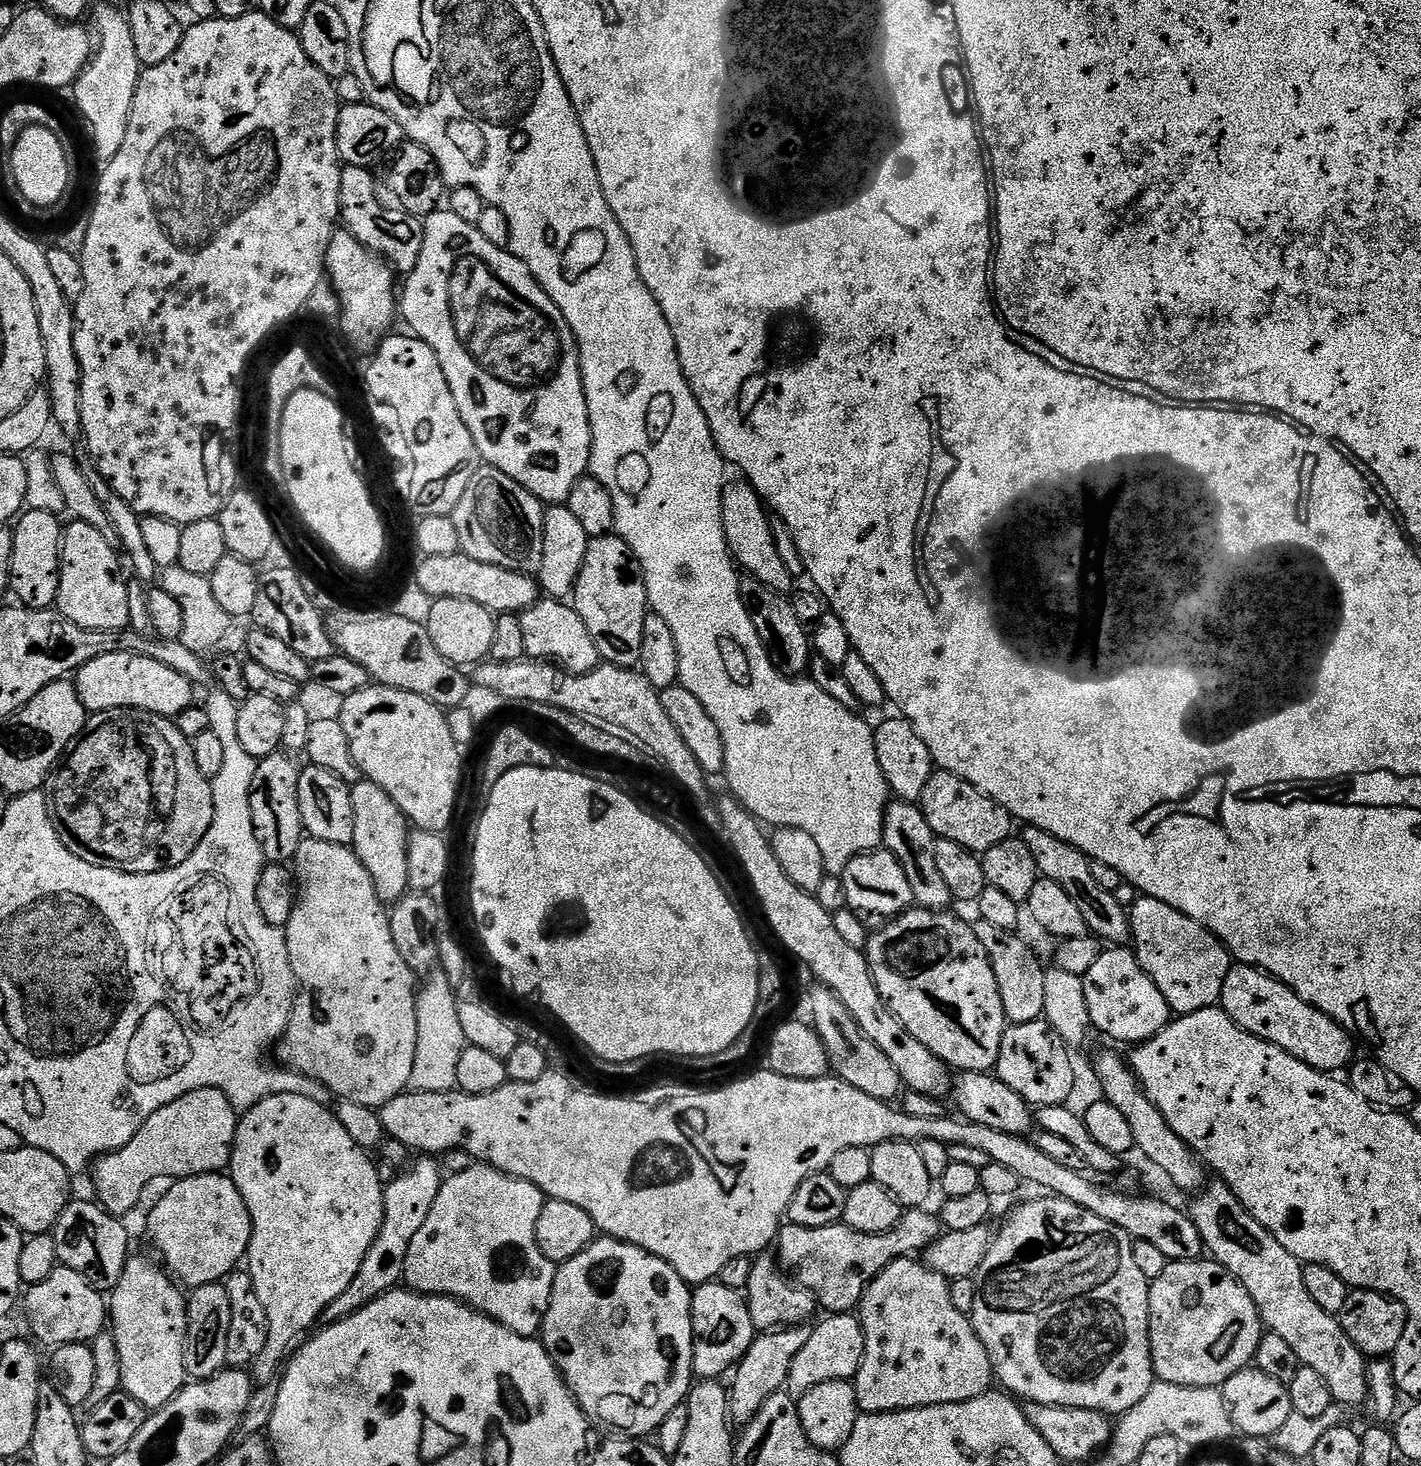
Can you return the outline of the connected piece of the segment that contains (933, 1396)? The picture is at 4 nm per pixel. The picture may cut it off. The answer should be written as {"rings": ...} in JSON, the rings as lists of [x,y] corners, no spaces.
{"rings":[[[916,1258],[890,1262],[864,1291],[858,1305],[864,1331],[864,1357],[856,1371],[856,1401],[861,1413],[901,1412],[978,1398],[994,1384],[990,1354],[978,1338],[971,1319],[954,1306],[950,1281]]]}

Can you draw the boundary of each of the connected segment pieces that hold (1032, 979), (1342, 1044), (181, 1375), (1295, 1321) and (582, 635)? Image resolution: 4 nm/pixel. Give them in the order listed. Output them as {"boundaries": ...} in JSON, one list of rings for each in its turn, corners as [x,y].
{"boundaries":[[[[975,921],[976,937],[990,958],[994,978],[998,978],[998,994],[1002,994],[1002,1010],[1009,1025],[1025,1024],[1041,1019],[1044,1014],[1044,974],[1045,965],[1040,965],[1036,952],[1016,932],[998,930],[990,922]]],[[[1241,963],[1231,968],[1222,986],[1220,1004],[1242,1030],[1286,1050],[1294,1058],[1306,1062],[1306,1066],[1317,1068],[1319,1072],[1336,1074],[1339,1073],[1339,1068],[1347,1069],[1353,1063],[1353,1033],[1298,998],[1298,994],[1291,992],[1281,980],[1259,968]]],[[[129,1255],[122,1278],[118,1278],[110,1293],[110,1331],[122,1362],[120,1387],[145,1410],[166,1406],[186,1383],[184,1343],[188,1301],[185,1293],[180,1293],[181,1285],[155,1259],[152,1260]]],[[[1223,1182],[1205,1183],[1190,1207],[1194,1226],[1202,1234],[1205,1249],[1211,1259],[1221,1264],[1250,1294],[1260,1315],[1261,1325],[1269,1332],[1276,1332],[1298,1354],[1301,1365],[1318,1370],[1330,1386],[1333,1401],[1341,1405],[1360,1404],[1369,1399],[1368,1365],[1364,1353],[1350,1342],[1346,1330],[1333,1313],[1322,1310],[1306,1291],[1304,1264],[1274,1238],[1274,1234],[1262,1222],[1258,1222],[1238,1202],[1238,1198]]],[[[541,598],[534,606],[519,613],[522,622],[522,635],[529,660],[547,660],[565,672],[573,672],[575,676],[586,674],[599,668],[602,661],[598,654],[598,646],[594,646],[594,638],[590,638],[590,630],[586,630],[586,622],[576,612],[571,603]]]]}

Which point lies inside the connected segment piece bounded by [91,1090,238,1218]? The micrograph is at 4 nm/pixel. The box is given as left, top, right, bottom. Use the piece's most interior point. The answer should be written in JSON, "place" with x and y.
{"place":[192,1136]}

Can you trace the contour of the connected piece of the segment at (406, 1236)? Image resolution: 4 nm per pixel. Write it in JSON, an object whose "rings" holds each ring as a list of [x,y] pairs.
{"rings":[[[420,1158],[417,1164],[409,1163],[401,1171],[405,1171],[401,1176],[387,1181],[384,1190],[382,1230],[378,1232],[378,1238],[374,1238],[374,1246],[370,1246],[370,1250],[366,1252],[358,1274],[354,1274],[354,1282],[350,1282],[350,1286],[346,1286],[346,1290],[342,1290],[342,1294],[338,1294],[338,1298],[334,1298],[334,1302],[330,1302],[330,1306],[326,1306],[326,1310],[320,1315],[321,1325],[327,1326],[342,1318],[350,1318],[350,1314],[370,1306],[370,1302],[393,1291],[403,1281],[410,1242],[414,1242],[414,1234],[418,1234],[422,1222],[426,1222],[426,1214],[430,1214],[430,1206],[434,1206],[434,1198],[438,1198],[442,1183],[441,1165],[432,1160],[435,1159]]]}

